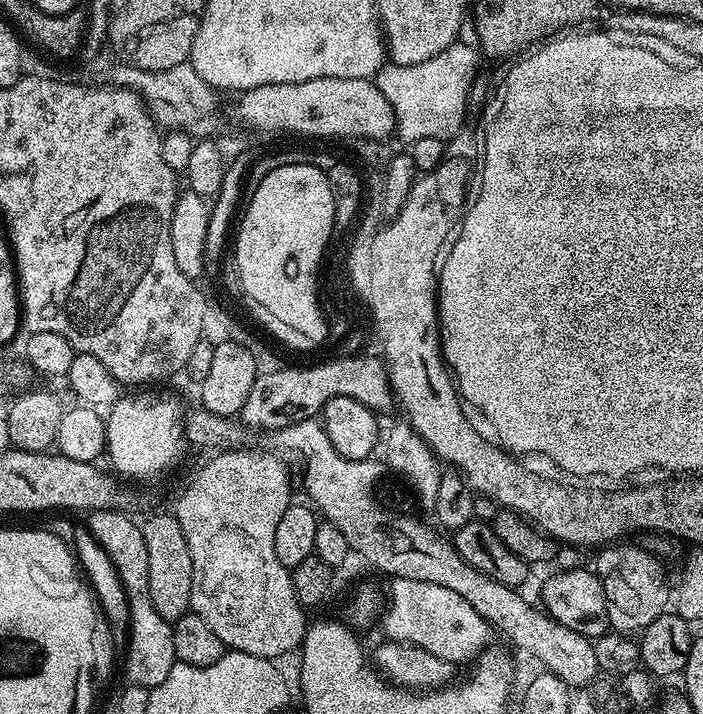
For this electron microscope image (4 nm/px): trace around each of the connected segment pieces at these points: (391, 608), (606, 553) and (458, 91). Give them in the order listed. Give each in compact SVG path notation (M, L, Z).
M395 578L389 584L392 585L388 588L388 605L383 605L379 617L389 641L413 644L453 666L460 666L463 660L471 661L488 648L490 625L454 590L434 586L434 582L414 582L414 578Z
M613 542L601 547L595 553L594 571L605 590L609 625L617 633L636 634L650 626L650 622L654 622L654 618L661 616L669 607L670 584L668 588L668 576L654 553L624 543L628 542Z
M458 40L446 50L440 51L434 58L412 64L389 62L376 73L374 82L386 94L387 101L395 112L397 137L400 136L406 144L425 138L438 138L448 142L455 139L465 125L472 94L470 88L478 70L478 58L480 59L479 51L474 46L473 48Z

